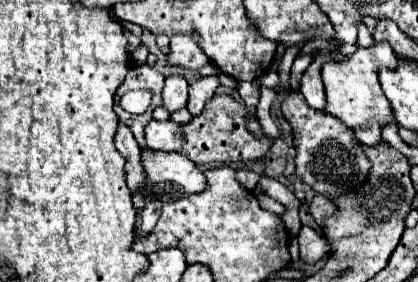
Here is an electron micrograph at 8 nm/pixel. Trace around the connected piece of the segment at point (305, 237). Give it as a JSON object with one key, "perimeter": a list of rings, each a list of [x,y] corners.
{"perimeter":[[[301,226],[301,232],[299,232],[299,252],[301,252],[301,260],[303,262],[315,264],[323,256],[327,256],[331,250],[329,250],[329,244],[327,244],[325,236],[317,234],[309,226]]]}

